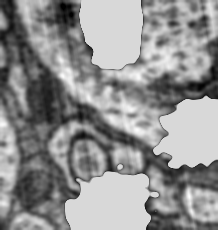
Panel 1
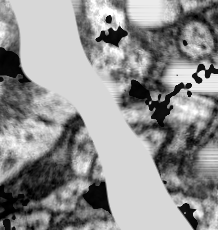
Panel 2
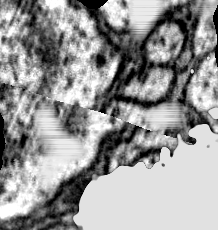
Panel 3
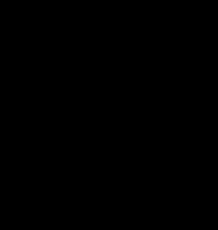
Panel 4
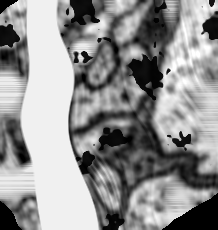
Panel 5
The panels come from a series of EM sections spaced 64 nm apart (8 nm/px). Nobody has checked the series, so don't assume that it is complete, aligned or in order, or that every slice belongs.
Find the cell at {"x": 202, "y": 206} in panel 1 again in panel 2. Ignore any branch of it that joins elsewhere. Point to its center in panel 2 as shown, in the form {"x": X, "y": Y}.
{"x": 198, "y": 38}

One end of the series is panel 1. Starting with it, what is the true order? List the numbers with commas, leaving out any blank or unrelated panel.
1, 3, 2, 5

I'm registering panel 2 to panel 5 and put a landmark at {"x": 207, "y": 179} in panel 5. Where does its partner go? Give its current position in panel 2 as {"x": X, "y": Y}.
{"x": 112, "y": 3}

